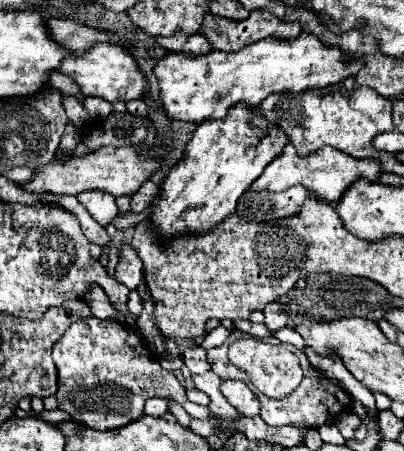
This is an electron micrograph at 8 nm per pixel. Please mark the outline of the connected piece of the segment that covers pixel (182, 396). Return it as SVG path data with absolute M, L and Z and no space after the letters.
M96 316L78 320L76 324L72 324L66 330L66 334L54 344L54 350L52 350L52 358L54 358L54 364L58 368L58 392L56 392L58 408L68 412L74 420L82 422L88 428L112 430L112 428L122 428L122 426L142 418L144 416L144 402L154 398L154 396L160 396L160 398L172 398L196 420L210 420L210 408L192 404L186 398L186 390L182 388L176 374L168 372L160 366L158 356L154 356L148 350L144 338L140 338L140 344L136 348L132 348L126 342L130 332L132 330L126 328L118 320L100 320Z

